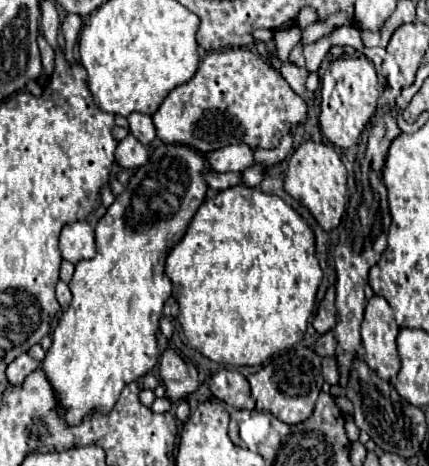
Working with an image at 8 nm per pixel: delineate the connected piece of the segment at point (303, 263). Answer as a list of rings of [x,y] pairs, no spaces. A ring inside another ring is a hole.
[[[238,185],[238,187],[230,187],[226,191],[216,193],[214,197],[206,199],[200,209],[196,211],[196,215],[192,217],[184,237],[170,249],[168,259],[166,259],[166,275],[170,277],[176,297],[178,297],[178,305],[180,305],[180,315],[178,321],[182,325],[184,335],[188,337],[190,345],[194,349],[198,349],[204,357],[222,363],[222,365],[232,365],[232,367],[240,367],[240,365],[260,365],[264,363],[270,355],[292,347],[294,343],[300,343],[304,339],[306,327],[308,327],[308,319],[312,315],[314,309],[314,301],[316,301],[316,289],[320,285],[322,279],[322,269],[316,257],[316,241],[314,241],[314,231],[310,229],[310,225],[302,219],[302,215],[298,215],[288,203],[284,203],[278,195],[270,195],[270,193],[262,193],[258,189],[246,187],[246,185]]]

